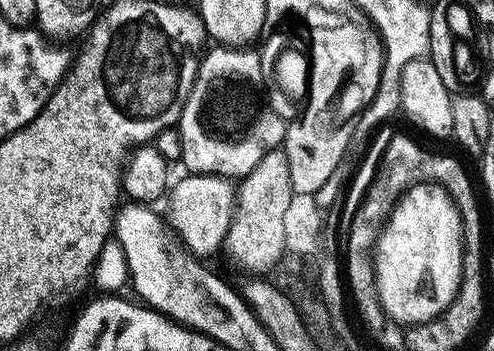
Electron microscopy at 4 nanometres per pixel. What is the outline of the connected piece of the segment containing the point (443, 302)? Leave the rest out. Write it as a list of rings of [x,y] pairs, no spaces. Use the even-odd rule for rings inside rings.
[[[419,182],[400,195],[375,242],[373,261],[380,304],[396,323],[427,322],[454,300],[463,275],[463,226],[445,187]]]

